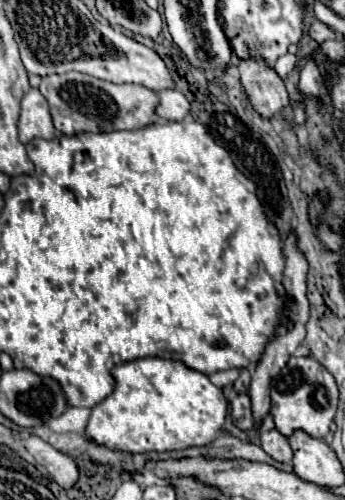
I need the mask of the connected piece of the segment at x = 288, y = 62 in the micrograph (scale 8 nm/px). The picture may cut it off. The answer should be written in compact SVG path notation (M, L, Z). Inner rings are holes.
M285 53L277 63L275 63L275 71L279 77L287 77L297 65L297 57L291 55L291 53Z

